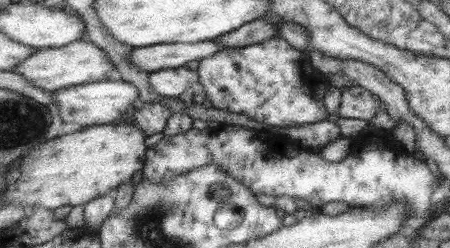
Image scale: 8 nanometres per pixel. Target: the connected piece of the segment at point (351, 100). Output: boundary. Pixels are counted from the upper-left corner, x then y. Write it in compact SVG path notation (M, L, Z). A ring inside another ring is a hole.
M361 86L345 88L340 114L352 119L372 121L378 108L383 105L372 91Z

